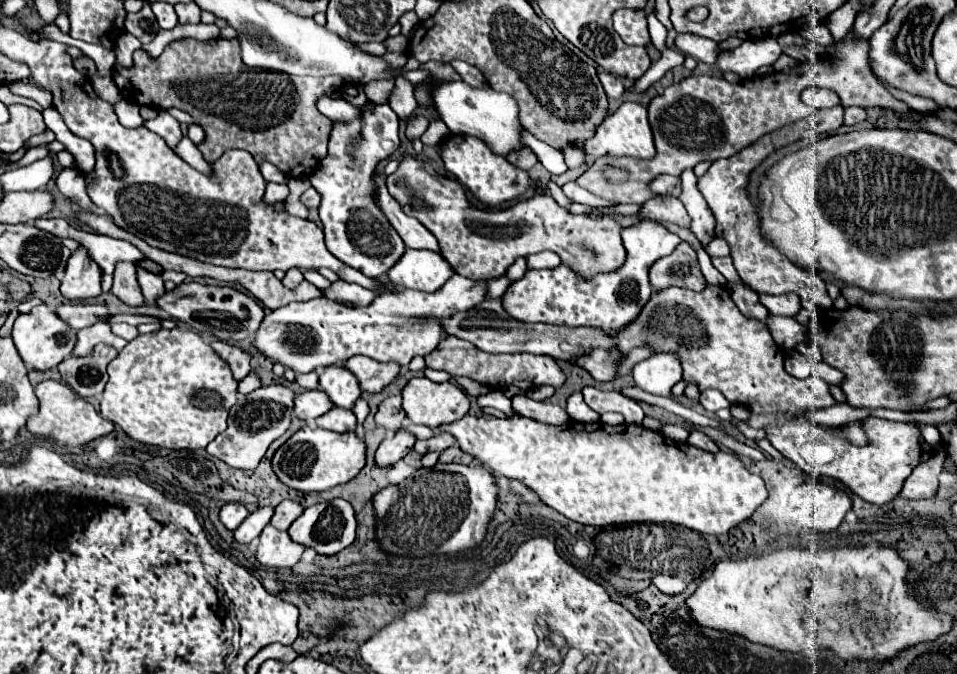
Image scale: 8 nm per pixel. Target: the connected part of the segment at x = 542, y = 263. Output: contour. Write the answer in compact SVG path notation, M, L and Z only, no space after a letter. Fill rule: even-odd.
M542 251L542 253L536 253L536 255L528 255L528 269L546 269L546 267L554 267L554 265L560 265L560 257L552 251Z

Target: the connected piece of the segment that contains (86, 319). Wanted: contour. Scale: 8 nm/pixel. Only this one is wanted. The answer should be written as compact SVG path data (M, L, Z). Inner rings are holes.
M80 303L80 305L60 305L58 307L60 319L64 319L72 329L84 329L98 321L108 321L112 313L104 303Z

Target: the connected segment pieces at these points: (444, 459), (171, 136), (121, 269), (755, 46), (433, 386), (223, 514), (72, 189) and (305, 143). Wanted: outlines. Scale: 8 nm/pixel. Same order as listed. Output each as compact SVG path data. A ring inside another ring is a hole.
M458 445L442 451L442 455L440 455L440 463L466 463L468 465L472 461L474 461L474 457L470 453L464 453Z
M160 113L156 119L146 121L146 127L150 131L154 131L156 135L160 135L170 147L176 145L176 141L180 141L180 137L182 137L180 121L174 119L170 113Z
M128 261L116 263L112 293L132 307L144 305L144 297L140 293L140 285L136 281L136 265L134 263L128 263Z
M774 37L752 39L752 41L744 41L734 51L722 51L716 69L720 73L734 71L740 77L752 77L760 67L776 63L780 55L782 55L782 47Z
M426 377L410 379L402 389L402 399L408 419L432 429L462 419L470 407L460 387L452 383L432 383Z
M226 503L224 507L222 507L222 511L220 511L220 519L222 519L222 523L230 529L230 531L234 531L246 517L248 517L248 509L246 509L246 505L242 505L242 503Z
M64 169L56 177L56 185L64 197L68 197L72 203L76 203L82 211L88 213L98 213L98 207L90 201L86 195L86 181L80 171L76 169Z
M186 37L186 39L178 39L166 45L164 53L156 61L152 61L144 49L134 51L132 59L134 59L134 65L128 69L128 75L124 73L112 75L122 97L132 103L140 103L140 105L148 105L156 109L176 107L176 109L190 113L200 123L200 127L204 127L206 131L206 141L200 145L200 151L206 157L206 161L210 163L216 161L228 149L244 149L256 159L256 163L270 161L288 177L310 177L316 165L320 163L320 159L324 159L332 121L316 109L316 99L322 97L324 91L332 85L342 87L344 79L340 77L288 77L276 71L248 69L240 61L240 47L236 39L198 41L198 39Z

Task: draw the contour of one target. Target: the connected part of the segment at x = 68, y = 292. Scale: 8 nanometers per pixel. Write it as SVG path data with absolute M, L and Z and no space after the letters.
M78 247L68 259L66 275L62 279L62 295L66 299L92 299L102 293L102 271L98 263L88 255L86 247Z

